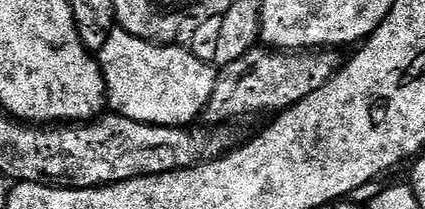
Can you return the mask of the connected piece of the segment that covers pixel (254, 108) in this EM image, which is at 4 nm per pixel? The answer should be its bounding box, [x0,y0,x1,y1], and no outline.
[203,46,343,126]

